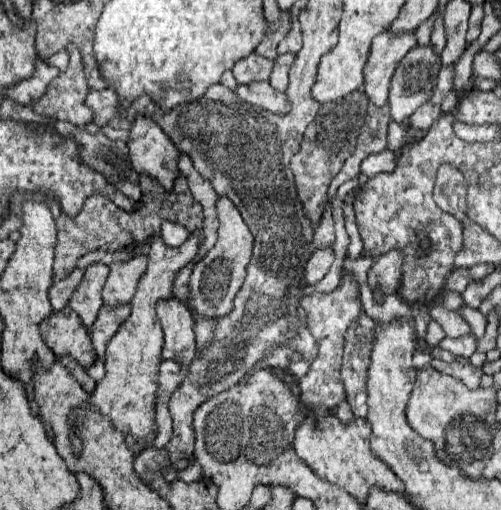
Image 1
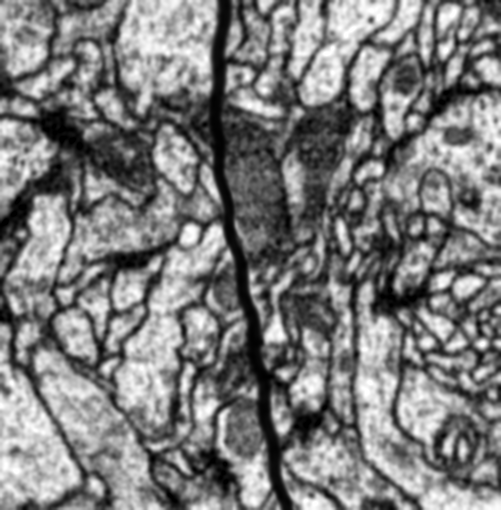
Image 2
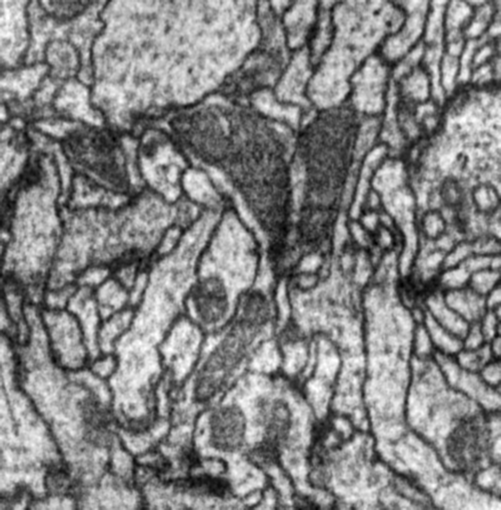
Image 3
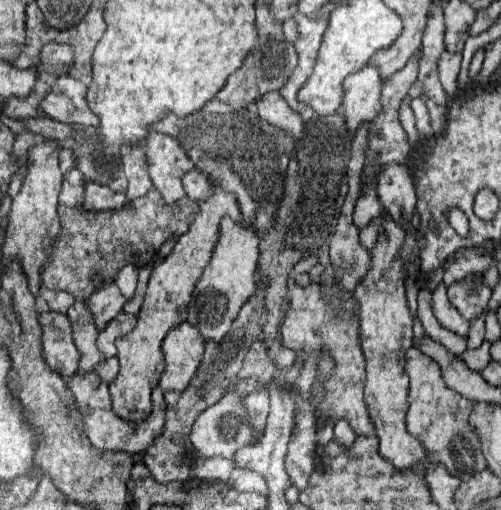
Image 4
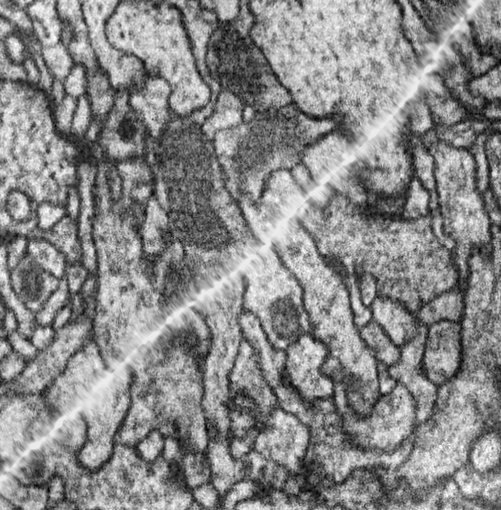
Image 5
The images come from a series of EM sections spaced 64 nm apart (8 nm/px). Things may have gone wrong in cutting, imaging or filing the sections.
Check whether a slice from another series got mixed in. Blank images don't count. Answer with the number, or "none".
none

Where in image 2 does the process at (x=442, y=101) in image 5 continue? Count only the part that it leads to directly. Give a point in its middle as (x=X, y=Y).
(x=233, y=156)

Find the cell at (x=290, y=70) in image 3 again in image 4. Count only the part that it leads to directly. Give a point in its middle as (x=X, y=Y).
(x=311, y=31)

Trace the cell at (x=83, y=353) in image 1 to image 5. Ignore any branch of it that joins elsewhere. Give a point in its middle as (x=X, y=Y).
(x=442, y=356)

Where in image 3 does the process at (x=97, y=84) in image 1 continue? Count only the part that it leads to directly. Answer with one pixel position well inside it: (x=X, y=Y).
(x=82, y=32)

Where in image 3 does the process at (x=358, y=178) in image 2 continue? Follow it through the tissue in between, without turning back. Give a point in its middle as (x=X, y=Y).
(x=390, y=181)

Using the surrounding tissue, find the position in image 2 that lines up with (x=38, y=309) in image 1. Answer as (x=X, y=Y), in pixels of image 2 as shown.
(x=44, y=308)

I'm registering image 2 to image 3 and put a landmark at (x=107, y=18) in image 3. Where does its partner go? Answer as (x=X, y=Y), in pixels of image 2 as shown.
(x=128, y=15)

